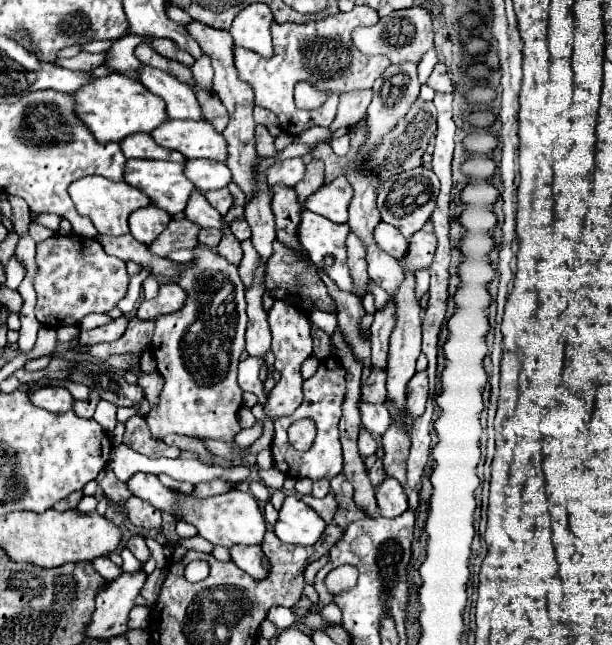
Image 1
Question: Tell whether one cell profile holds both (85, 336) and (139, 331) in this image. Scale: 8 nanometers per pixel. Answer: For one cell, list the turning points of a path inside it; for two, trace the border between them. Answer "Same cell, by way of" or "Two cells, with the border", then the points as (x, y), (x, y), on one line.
Two cells, with the border (83, 348), (87, 346), (97, 345), (100, 343), (109, 343), (118, 340), (125, 333), (129, 320)

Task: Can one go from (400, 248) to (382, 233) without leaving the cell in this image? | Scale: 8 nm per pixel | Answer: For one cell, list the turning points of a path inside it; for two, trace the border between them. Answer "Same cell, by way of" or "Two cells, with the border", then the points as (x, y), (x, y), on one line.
Same cell, by way of (392, 241)

